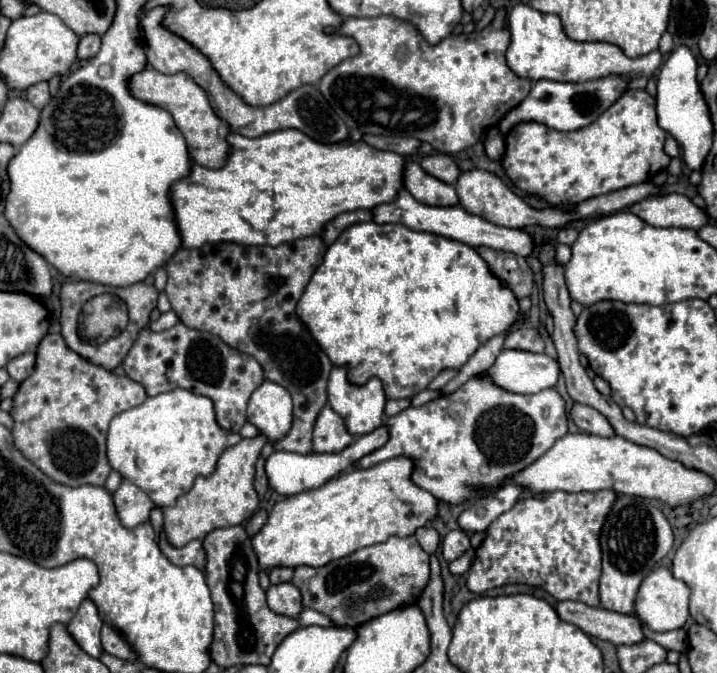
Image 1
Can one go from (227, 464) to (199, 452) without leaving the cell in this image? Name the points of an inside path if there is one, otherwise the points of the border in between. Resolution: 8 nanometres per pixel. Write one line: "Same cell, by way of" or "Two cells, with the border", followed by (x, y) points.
Two cells, with the border (162, 508), (173, 506), (182, 494), (189, 492), (198, 476), (210, 476), (216, 469), (220, 454), (226, 448), (235, 446), (243, 439)

